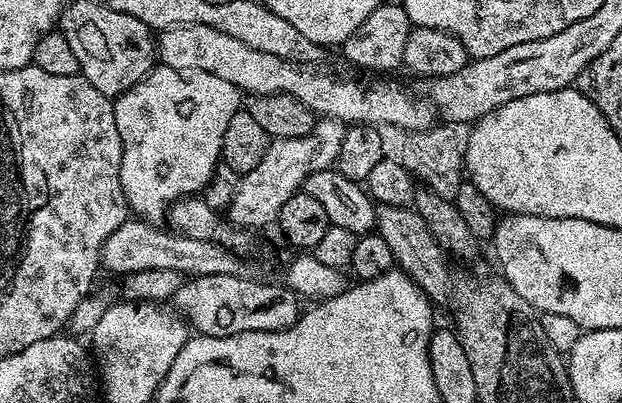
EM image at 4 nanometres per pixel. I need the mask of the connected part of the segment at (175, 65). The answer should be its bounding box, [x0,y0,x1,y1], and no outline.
[158,23,434,133]

